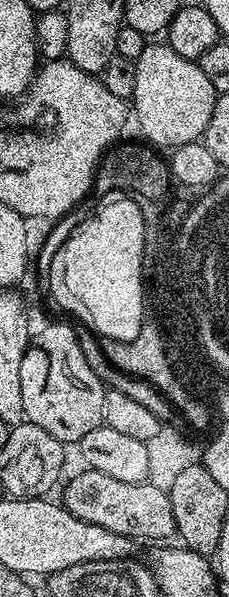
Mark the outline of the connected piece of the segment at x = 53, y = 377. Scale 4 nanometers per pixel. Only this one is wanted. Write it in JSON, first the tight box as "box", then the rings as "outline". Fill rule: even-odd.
{"box":[21,325,107,443],"outline":[[[47,325],[34,334],[33,340],[21,359],[21,400],[25,402],[24,418],[30,424],[49,431],[53,439],[64,443],[78,443],[82,437],[89,435],[98,425],[103,424],[103,400],[107,389],[101,378],[95,374],[79,337],[67,325]]]}

